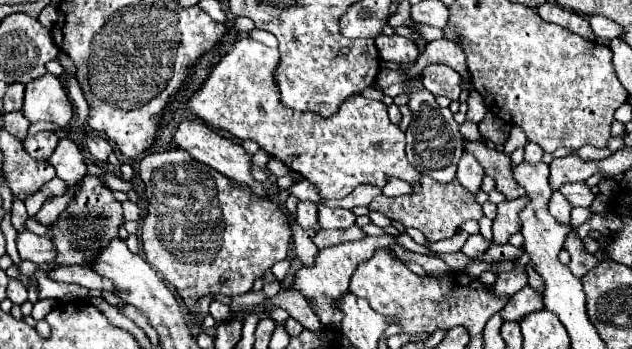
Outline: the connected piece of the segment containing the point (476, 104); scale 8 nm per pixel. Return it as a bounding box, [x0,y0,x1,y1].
[467,90,487,122]

